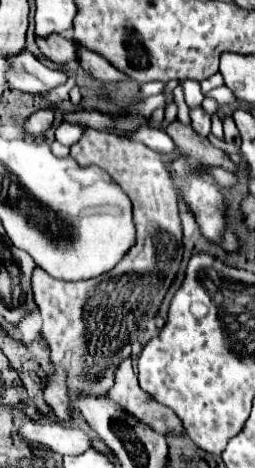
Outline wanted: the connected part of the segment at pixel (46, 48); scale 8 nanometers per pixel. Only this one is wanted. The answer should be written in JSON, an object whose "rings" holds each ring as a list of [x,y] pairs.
{"rings":[[[53,34],[49,38],[37,38],[39,50],[57,64],[71,64],[71,62],[79,62],[79,52],[75,48],[75,42],[61,36],[61,34]]]}

